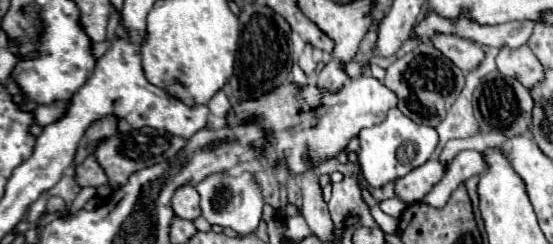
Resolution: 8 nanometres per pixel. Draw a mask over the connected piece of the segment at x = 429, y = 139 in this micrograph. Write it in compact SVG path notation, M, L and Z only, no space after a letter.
M398 108L390 110L382 124L364 128L358 136L360 136L358 162L362 168L362 176L374 188L380 188L386 182L394 182L396 178L406 176L410 170L422 166L426 160L432 158L434 148L438 144L438 134L434 128L408 120L408 116L404 116Z

